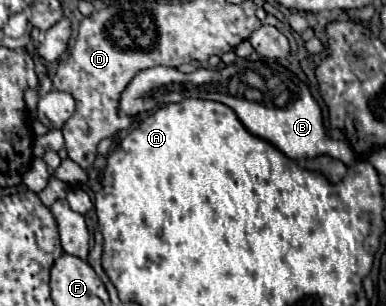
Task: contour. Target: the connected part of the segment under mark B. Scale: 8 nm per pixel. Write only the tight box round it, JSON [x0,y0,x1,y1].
[119,58,356,166]

